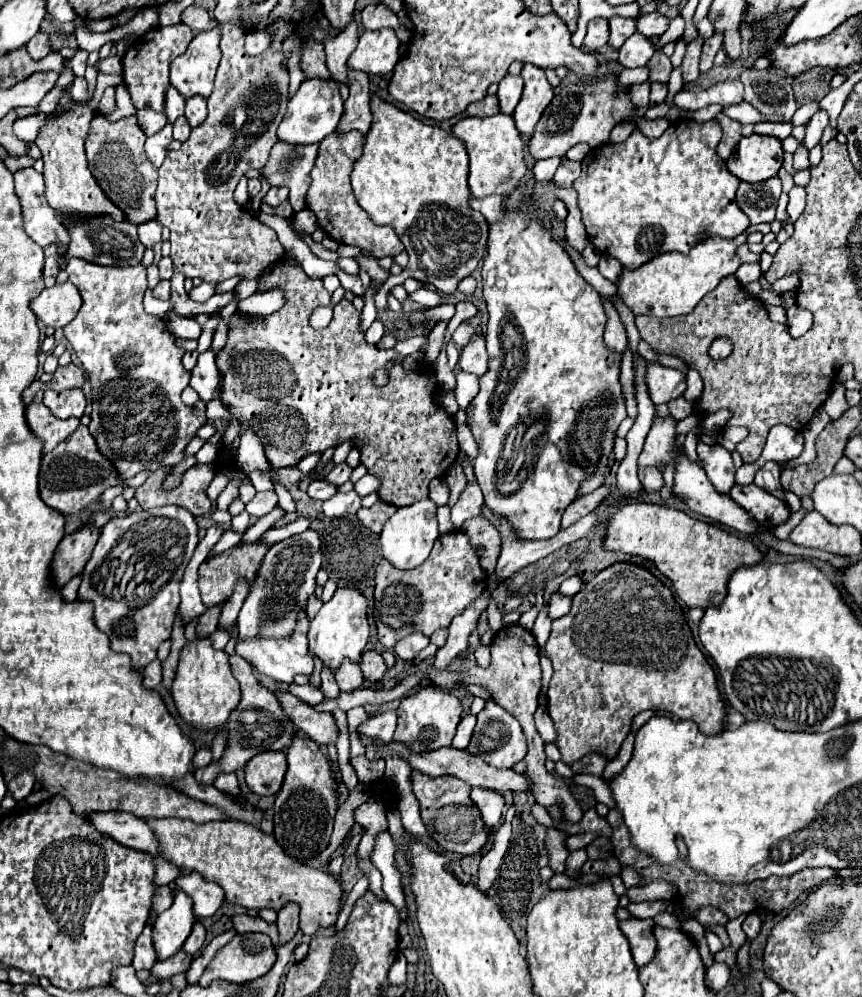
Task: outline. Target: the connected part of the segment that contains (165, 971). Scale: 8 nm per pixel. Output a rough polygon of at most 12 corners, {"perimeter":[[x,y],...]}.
{"perimeter":[[184,951],[156,961],[150,973],[162,981],[186,973],[192,957]]}

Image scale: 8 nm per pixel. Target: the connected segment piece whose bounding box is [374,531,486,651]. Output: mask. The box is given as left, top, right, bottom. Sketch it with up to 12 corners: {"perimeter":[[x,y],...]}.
{"perimeter":[[468,537],[436,539],[416,571],[382,561],[374,623],[392,651],[430,637],[482,593]]}

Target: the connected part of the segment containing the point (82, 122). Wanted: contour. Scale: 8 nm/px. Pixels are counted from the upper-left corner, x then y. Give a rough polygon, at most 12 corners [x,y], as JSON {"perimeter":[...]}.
{"perimeter":[[70,105],[34,143],[62,217],[124,213],[86,163],[94,109]]}

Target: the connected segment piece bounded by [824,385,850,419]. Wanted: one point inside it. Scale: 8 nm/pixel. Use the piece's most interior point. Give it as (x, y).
(835, 405)

